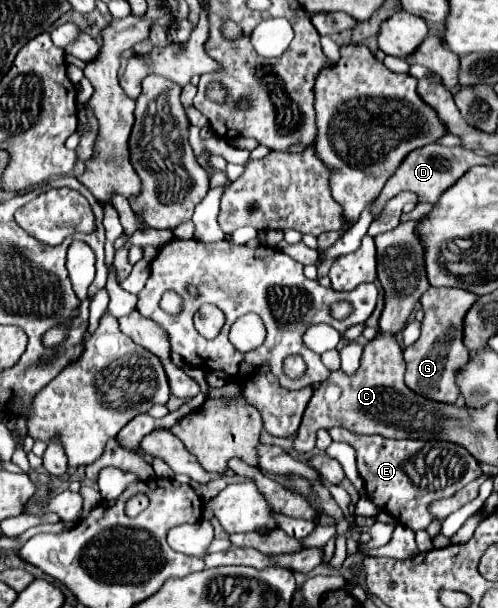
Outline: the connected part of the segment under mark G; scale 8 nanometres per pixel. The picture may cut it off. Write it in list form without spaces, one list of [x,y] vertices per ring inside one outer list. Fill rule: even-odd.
[[[429,288],[421,296],[421,306],[425,312],[425,318],[421,322],[421,336],[415,344],[405,348],[405,384],[417,394],[423,394],[429,400],[455,404],[459,398],[459,388],[455,386],[455,368],[467,360],[469,350],[463,346],[463,316],[467,314],[467,308],[477,300],[475,294],[463,292],[459,288]]]

